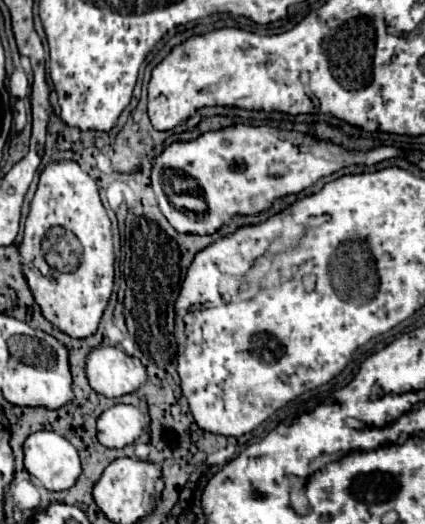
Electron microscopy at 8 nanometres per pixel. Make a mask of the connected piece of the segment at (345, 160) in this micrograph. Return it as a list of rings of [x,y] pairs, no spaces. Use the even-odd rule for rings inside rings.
[[[233,126],[233,128],[221,130],[221,132],[207,132],[193,142],[179,142],[179,144],[173,144],[167,150],[163,150],[163,154],[159,154],[155,158],[151,186],[157,194],[163,216],[169,220],[169,224],[177,232],[209,236],[209,234],[215,234],[217,230],[221,230],[223,226],[227,226],[229,220],[237,214],[253,216],[253,214],[269,210],[275,200],[279,200],[287,194],[303,192],[305,188],[313,186],[319,178],[331,176],[337,170],[345,168],[349,164],[349,158],[351,158],[351,164],[375,166],[383,160],[399,158],[399,156],[403,156],[401,150],[391,148],[391,146],[381,146],[381,148],[375,148],[369,152],[351,152],[339,144],[313,140],[309,136],[291,136],[291,140],[287,142],[283,130],[269,128],[269,126],[257,126],[257,128],[255,126]]]

